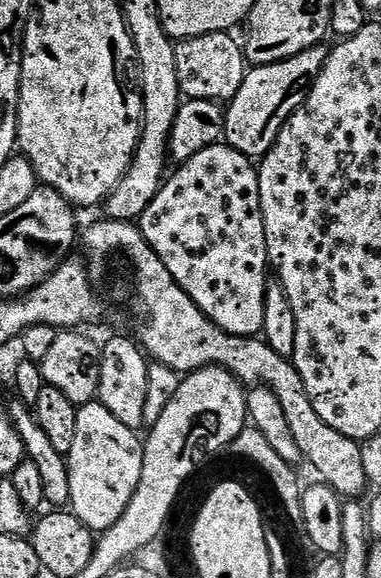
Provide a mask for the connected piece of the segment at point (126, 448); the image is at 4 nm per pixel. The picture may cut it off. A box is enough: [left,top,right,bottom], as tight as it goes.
[68,402,143,534]

